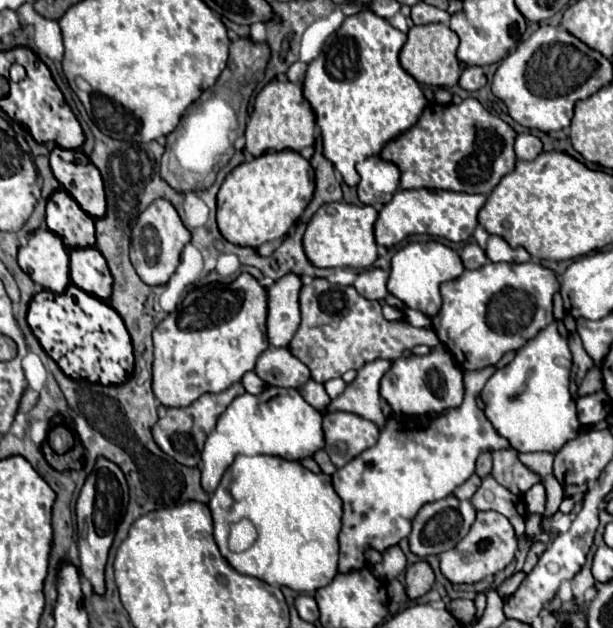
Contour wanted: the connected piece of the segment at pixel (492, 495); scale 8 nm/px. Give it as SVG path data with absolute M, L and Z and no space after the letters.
M492 475L488 479L482 479L482 485L472 495L470 503L476 507L476 511L498 511L508 517L508 521L514 525L514 531L518 539L524 537L524 523L526 523L526 507L522 497L512 495L506 487L502 487Z

